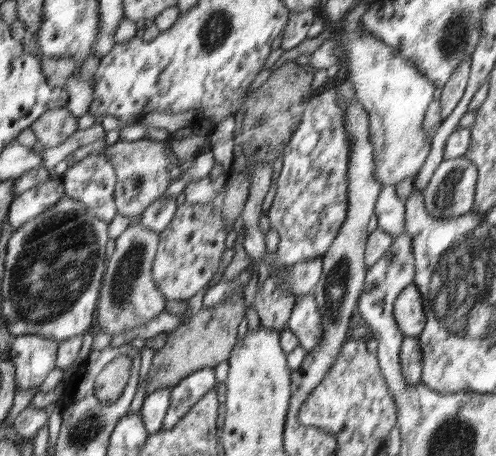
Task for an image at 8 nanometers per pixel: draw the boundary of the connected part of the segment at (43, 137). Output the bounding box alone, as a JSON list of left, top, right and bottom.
[30,108,78,148]

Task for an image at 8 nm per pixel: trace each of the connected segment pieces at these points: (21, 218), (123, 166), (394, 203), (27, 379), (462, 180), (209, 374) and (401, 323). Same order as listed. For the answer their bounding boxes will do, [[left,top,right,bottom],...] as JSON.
[[8,182,65,229],[99,139,171,216],[373,188,405,239],[9,335,59,390],[423,157,477,220],[162,367,217,429],[393,284,427,336]]

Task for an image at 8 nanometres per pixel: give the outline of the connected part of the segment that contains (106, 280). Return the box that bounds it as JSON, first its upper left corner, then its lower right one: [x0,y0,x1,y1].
[96,223,166,337]

